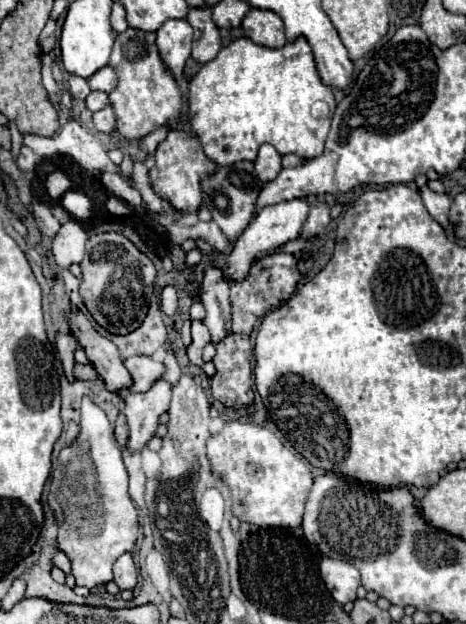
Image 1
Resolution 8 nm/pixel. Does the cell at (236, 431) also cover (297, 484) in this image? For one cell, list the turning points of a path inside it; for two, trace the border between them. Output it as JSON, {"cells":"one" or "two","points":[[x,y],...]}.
{"cells":"one","points":[[270,445]]}

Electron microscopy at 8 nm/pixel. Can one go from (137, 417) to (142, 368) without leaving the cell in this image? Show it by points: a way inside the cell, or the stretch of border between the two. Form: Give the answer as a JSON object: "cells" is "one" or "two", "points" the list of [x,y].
{"cells":"two","points":[[128,392],[148,392],[148,390],[150,390],[150,388],[152,388],[152,386],[155,384],[155,381],[163,379]]}

